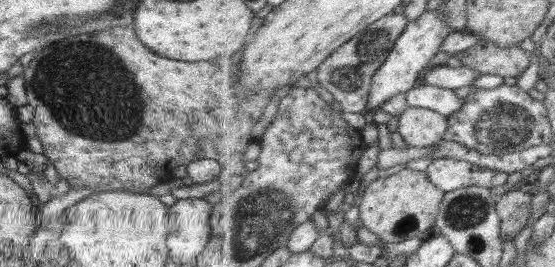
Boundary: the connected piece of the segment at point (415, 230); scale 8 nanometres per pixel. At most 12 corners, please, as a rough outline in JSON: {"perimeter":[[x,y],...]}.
{"perimeter":[[426,171],[372,181],[362,226],[397,244],[436,226],[446,191]]}

